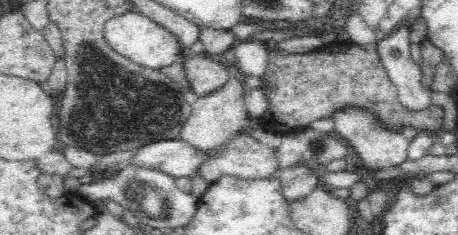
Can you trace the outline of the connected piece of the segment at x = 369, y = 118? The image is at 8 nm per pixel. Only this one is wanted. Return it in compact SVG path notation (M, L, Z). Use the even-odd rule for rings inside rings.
M342 107L332 113L332 119L334 119L334 133L342 139L348 139L352 151L360 155L366 169L372 169L372 171L378 167L390 169L408 161L408 149L410 149L408 139L402 135L402 131L392 131L384 127L376 113L368 109L358 109L358 107Z

